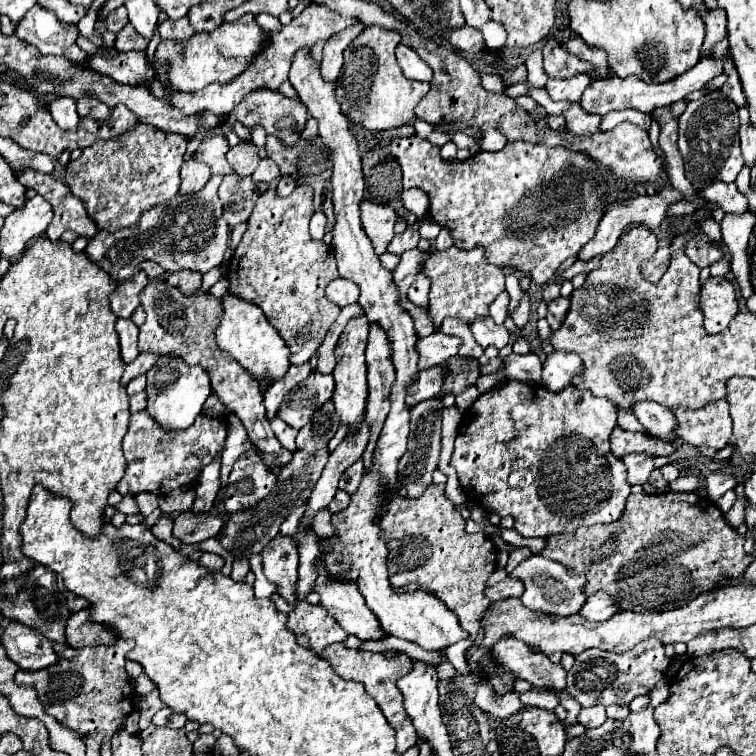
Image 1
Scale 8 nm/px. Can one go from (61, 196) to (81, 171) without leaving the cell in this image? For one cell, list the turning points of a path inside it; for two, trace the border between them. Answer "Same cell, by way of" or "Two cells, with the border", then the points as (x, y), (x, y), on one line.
Two cells, with the border (64, 180), (70, 187), (72, 194), (82, 199), (90, 218), (94, 219), (100, 230)

